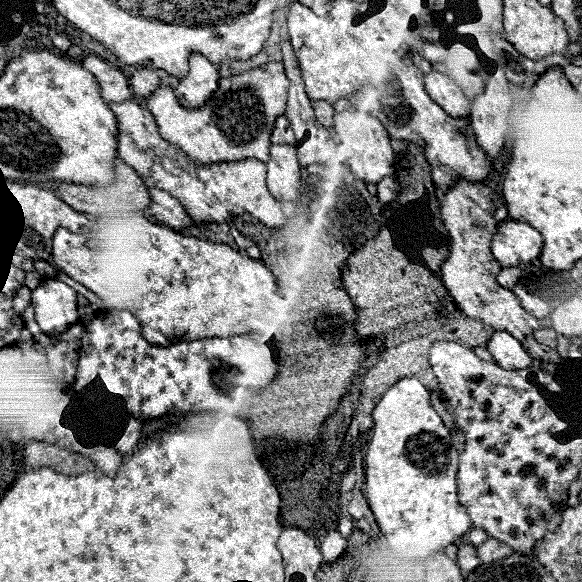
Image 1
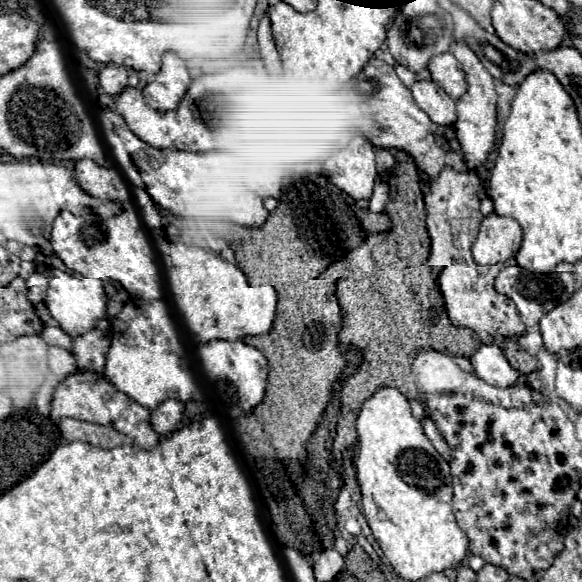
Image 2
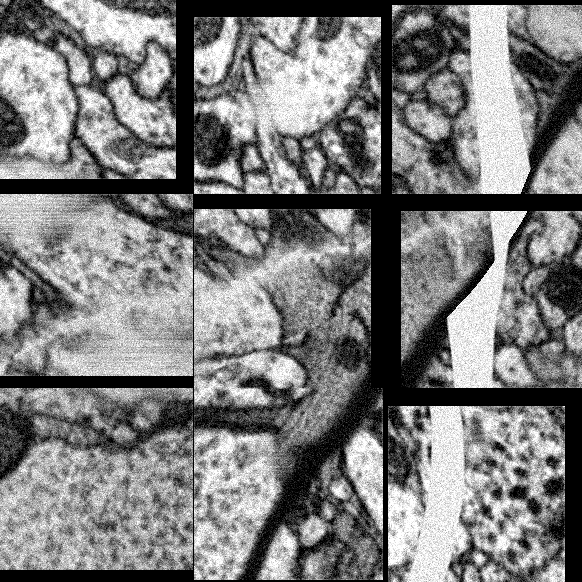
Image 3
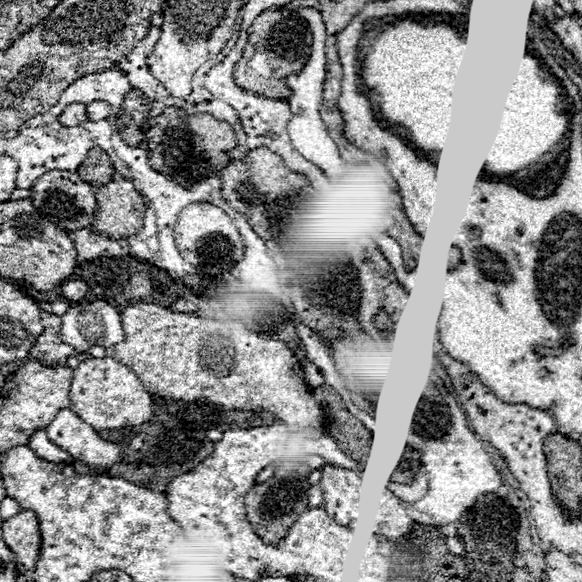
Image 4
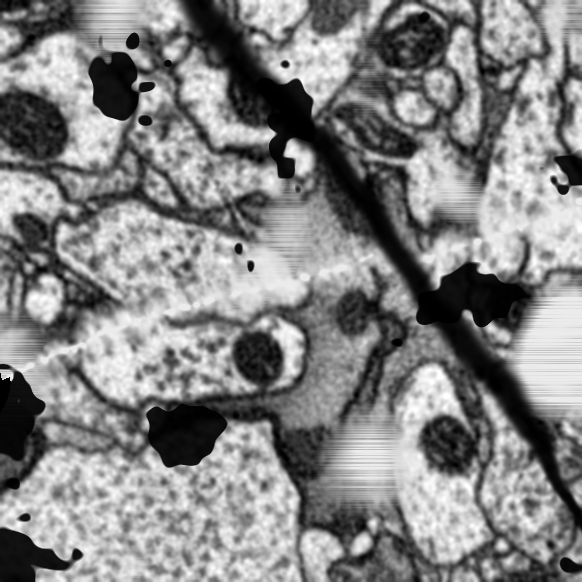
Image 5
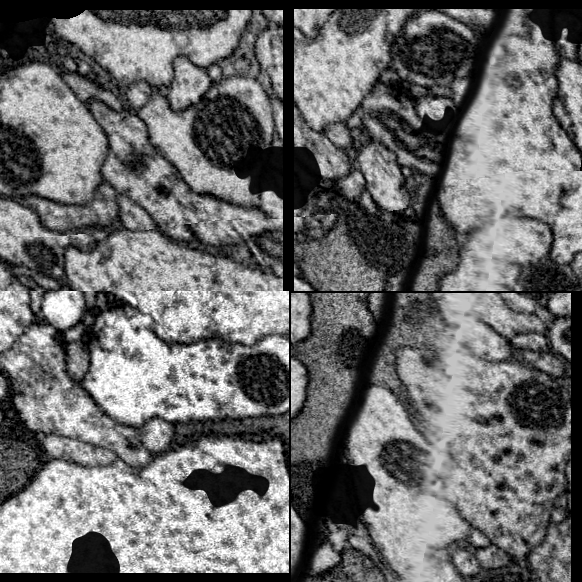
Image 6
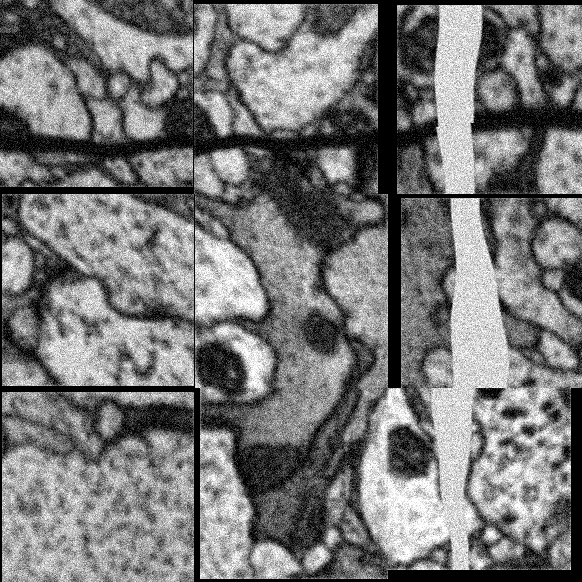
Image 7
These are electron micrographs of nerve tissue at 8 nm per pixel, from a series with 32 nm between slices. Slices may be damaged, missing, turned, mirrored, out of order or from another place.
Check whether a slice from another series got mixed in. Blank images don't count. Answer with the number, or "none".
4

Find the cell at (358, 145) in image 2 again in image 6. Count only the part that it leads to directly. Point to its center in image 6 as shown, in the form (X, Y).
(384, 179)

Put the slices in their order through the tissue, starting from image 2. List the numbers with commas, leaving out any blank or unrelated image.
2, 3, 1, 7, 5, 6

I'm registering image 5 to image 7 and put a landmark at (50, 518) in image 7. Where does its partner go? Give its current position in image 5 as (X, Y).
(87, 509)

